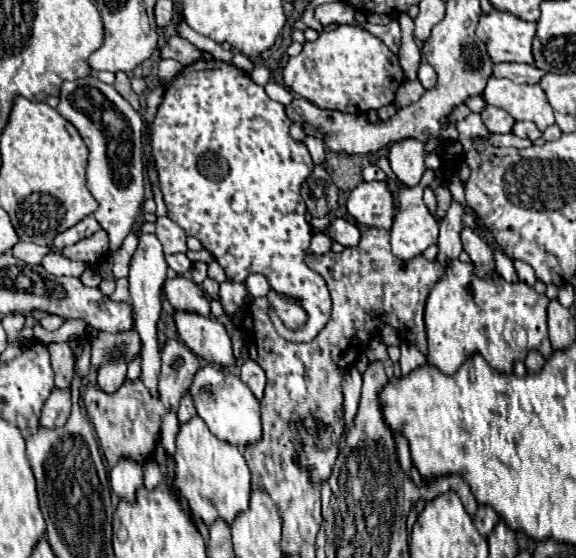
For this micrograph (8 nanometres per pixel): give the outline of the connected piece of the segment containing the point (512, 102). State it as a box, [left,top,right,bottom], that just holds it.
[482,78,554,132]

